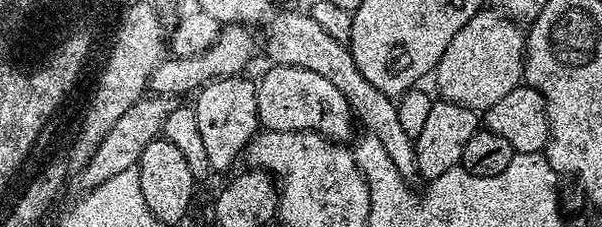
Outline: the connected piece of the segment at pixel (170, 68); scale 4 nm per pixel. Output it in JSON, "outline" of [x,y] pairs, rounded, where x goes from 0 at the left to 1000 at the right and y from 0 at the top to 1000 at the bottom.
{"outline":[[[402,106],[370,110],[367,128],[364,128],[360,176],[342,220],[334,220],[332,233],[321,238],[311,256],[282,247],[264,273],[262,295],[252,317],[252,335],[249,339],[246,366],[248,392],[262,423],[297,423],[296,414],[309,414],[314,396],[317,396],[317,405],[327,405],[347,370],[347,361],[357,361],[360,344],[387,344],[400,330],[404,313],[407,313],[402,304],[422,256],[422,167],[414,145],[420,150]]]}

